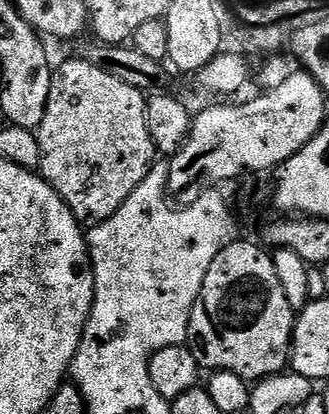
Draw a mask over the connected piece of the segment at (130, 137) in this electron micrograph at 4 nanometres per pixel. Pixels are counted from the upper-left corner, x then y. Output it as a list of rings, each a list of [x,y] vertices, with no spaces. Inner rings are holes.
[[[79,58],[64,59],[54,66],[45,113],[39,123],[37,136],[41,149],[38,172],[61,195],[73,211],[80,225],[90,227],[109,219],[125,203],[156,164],[157,150],[145,123],[147,97],[144,90],[125,83],[124,80]]]

